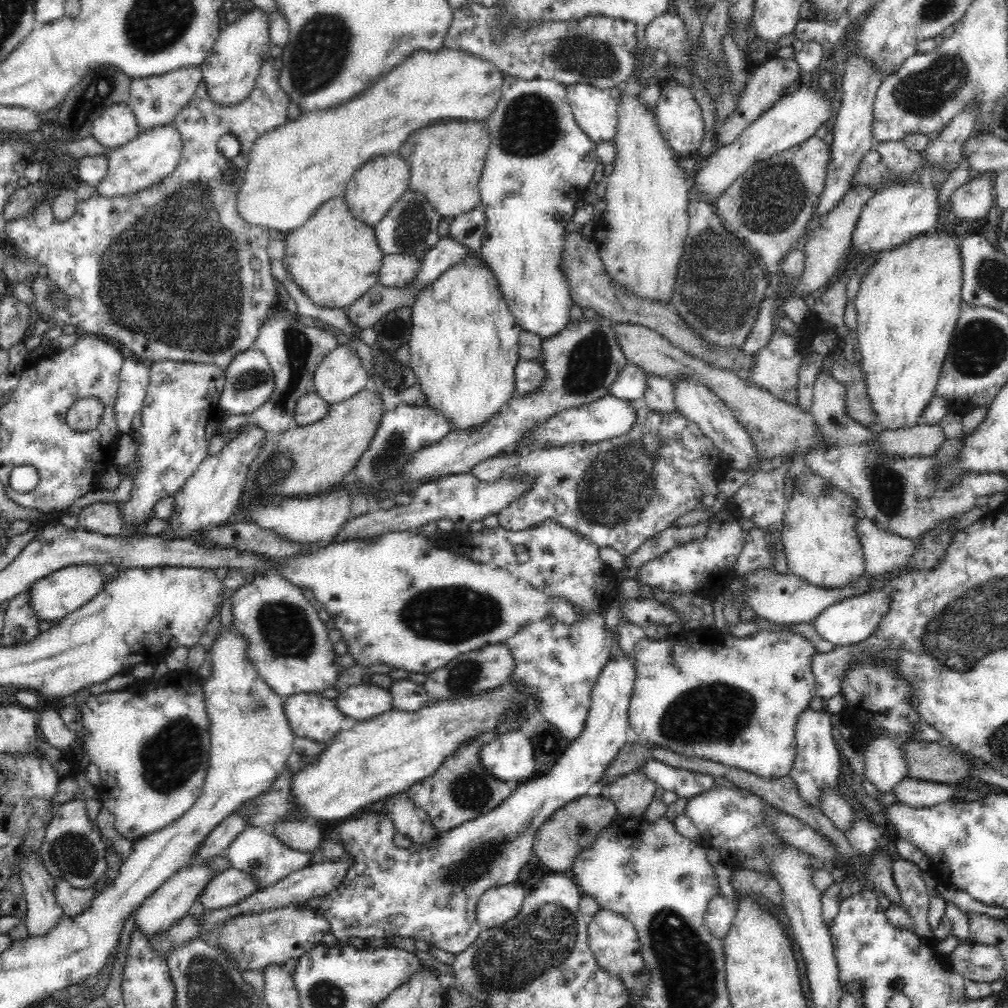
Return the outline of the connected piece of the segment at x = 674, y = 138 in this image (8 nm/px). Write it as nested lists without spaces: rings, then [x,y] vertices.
[[[666,81],[666,86],[661,86],[659,99],[653,109],[654,118],[658,121],[660,136],[666,139],[670,149],[681,156],[690,152],[696,152],[703,140],[704,121],[698,103],[694,100],[692,92],[686,86],[676,84],[676,81]]]

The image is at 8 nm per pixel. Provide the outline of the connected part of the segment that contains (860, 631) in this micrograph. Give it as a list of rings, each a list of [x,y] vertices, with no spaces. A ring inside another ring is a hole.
[[[888,588],[869,590],[831,604],[822,610],[811,623],[815,631],[830,645],[834,645],[834,648],[856,645],[857,642],[867,639],[869,634],[872,634],[873,630],[880,625],[881,618],[889,612],[890,601],[893,601],[893,595],[889,593]]]

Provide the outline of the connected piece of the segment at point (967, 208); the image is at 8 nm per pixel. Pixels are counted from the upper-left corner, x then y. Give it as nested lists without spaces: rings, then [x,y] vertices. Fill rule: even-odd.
[[[995,172],[972,174],[969,182],[956,189],[948,200],[956,217],[978,220],[989,214],[995,201]]]

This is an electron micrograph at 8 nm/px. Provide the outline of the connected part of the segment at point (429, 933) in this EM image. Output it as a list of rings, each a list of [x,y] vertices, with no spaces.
[[[623,652],[618,659],[611,657],[594,684],[590,697],[590,713],[584,731],[576,740],[571,741],[554,766],[538,780],[534,782],[530,780],[518,786],[500,806],[460,826],[442,831],[438,838],[432,838],[430,842],[412,843],[406,849],[398,848],[394,845],[396,832],[394,823],[382,813],[364,813],[360,818],[343,821],[333,829],[330,828],[323,839],[328,836],[332,840],[337,838],[342,842],[345,852],[351,854],[353,858],[342,882],[324,895],[319,907],[330,923],[330,932],[337,938],[336,944],[345,947],[352,937],[364,939],[376,937],[387,940],[393,936],[425,940],[440,950],[454,954],[466,950],[482,932],[477,923],[478,899],[485,890],[513,883],[518,878],[520,868],[532,857],[535,834],[541,824],[560,807],[595,791],[606,767],[626,744],[626,731],[629,729],[627,715],[635,678],[636,659],[632,652],[628,655],[624,655]]]

